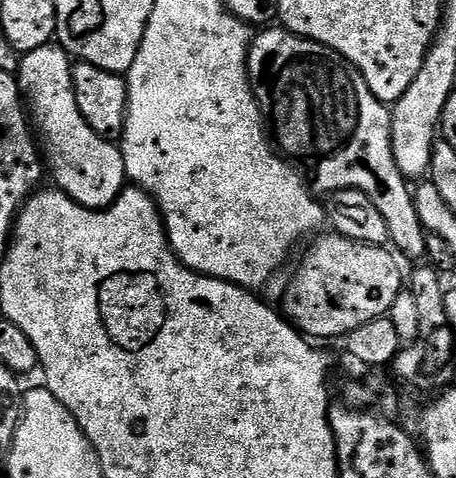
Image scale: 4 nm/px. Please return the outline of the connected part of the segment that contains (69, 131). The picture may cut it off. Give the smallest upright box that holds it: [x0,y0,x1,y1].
[17,43,126,211]

